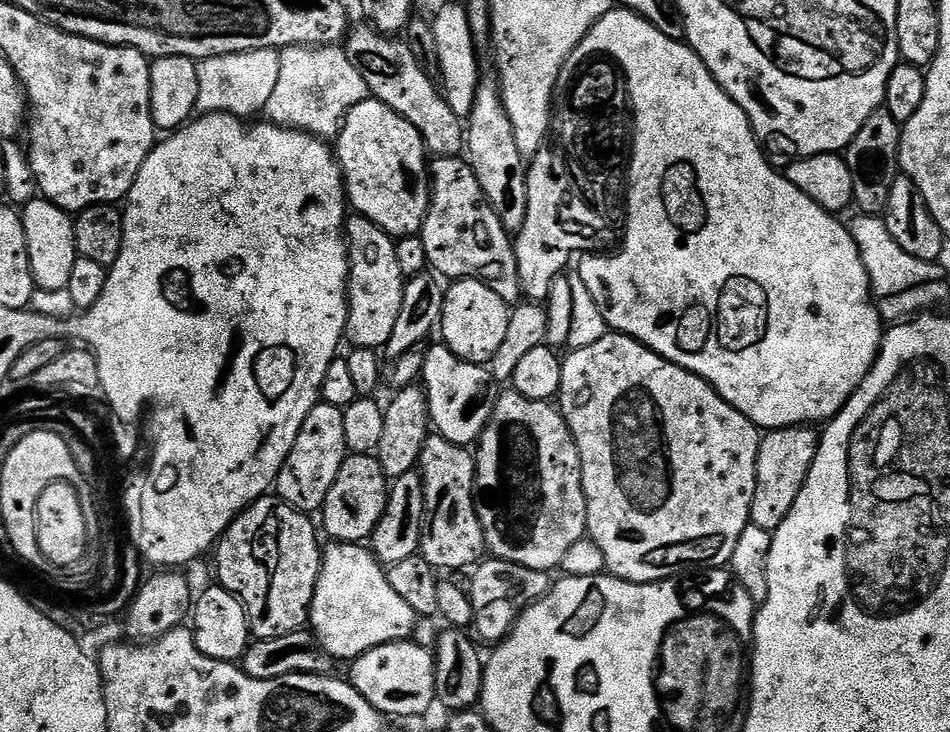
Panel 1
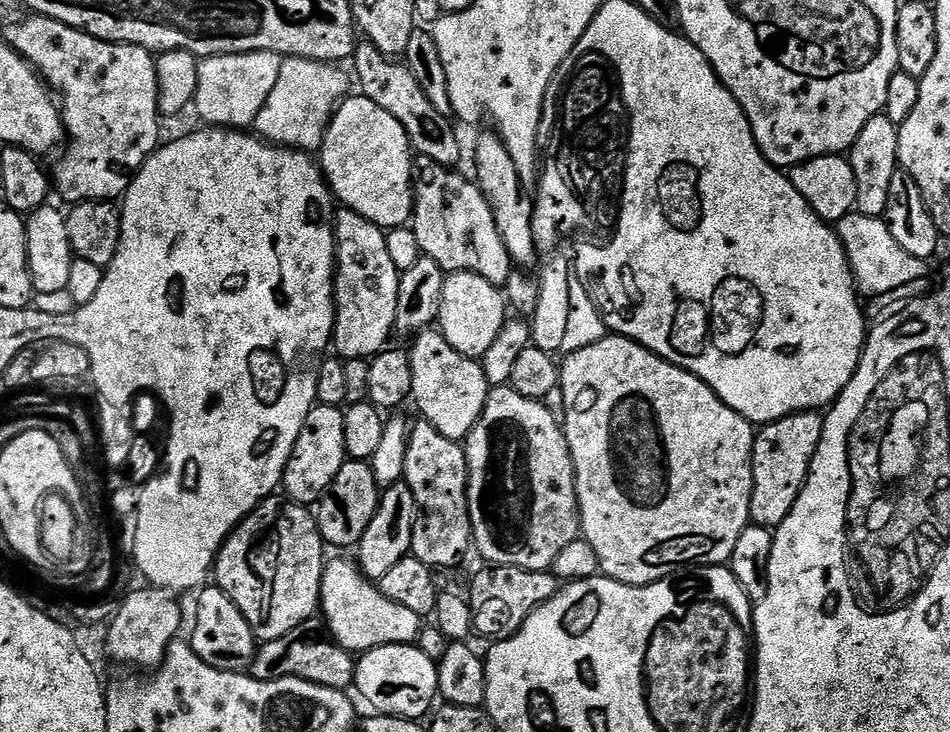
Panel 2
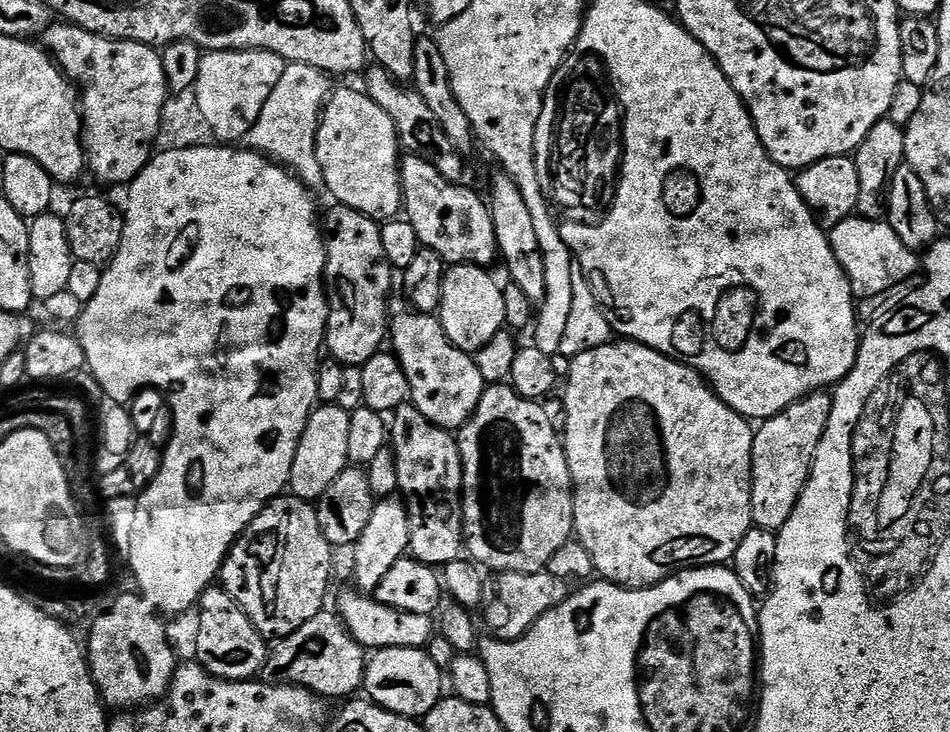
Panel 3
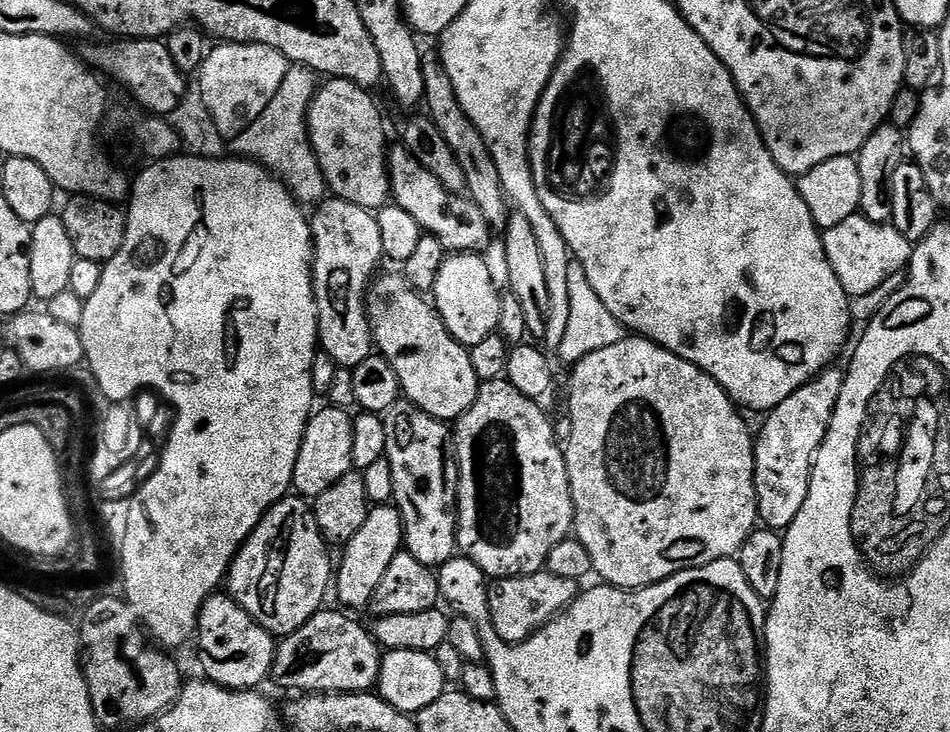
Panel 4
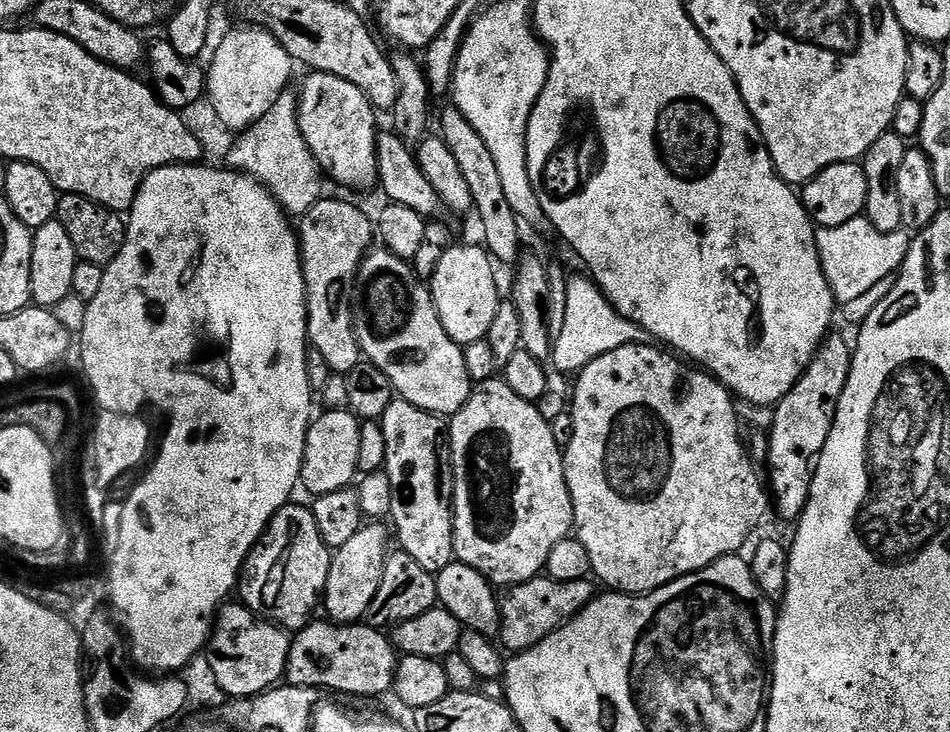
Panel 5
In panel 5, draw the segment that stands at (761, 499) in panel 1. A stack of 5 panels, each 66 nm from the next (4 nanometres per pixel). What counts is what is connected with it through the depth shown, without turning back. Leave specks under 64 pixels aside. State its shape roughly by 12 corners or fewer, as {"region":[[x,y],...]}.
{"region":[[829,335],[775,405],[768,480],[799,521],[854,348]]}

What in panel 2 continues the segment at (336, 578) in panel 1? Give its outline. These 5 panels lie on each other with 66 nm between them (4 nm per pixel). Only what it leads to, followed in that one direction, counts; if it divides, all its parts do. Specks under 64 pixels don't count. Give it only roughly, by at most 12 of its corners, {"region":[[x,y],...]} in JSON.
{"region":[[348,560],[325,563],[319,611],[353,654],[416,644],[422,618]]}

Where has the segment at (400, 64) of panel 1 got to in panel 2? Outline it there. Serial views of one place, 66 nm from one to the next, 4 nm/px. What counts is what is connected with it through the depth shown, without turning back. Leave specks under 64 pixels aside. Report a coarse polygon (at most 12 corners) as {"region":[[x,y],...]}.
{"region":[[373,44],[350,64],[359,91],[402,122],[419,155],[455,169],[457,125],[414,74]]}

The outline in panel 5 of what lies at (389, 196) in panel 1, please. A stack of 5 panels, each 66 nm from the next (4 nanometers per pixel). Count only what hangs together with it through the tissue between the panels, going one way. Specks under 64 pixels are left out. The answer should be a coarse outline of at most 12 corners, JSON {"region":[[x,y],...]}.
{"region":[[346,78],[298,88],[306,146],[342,187],[375,189],[376,109]]}

